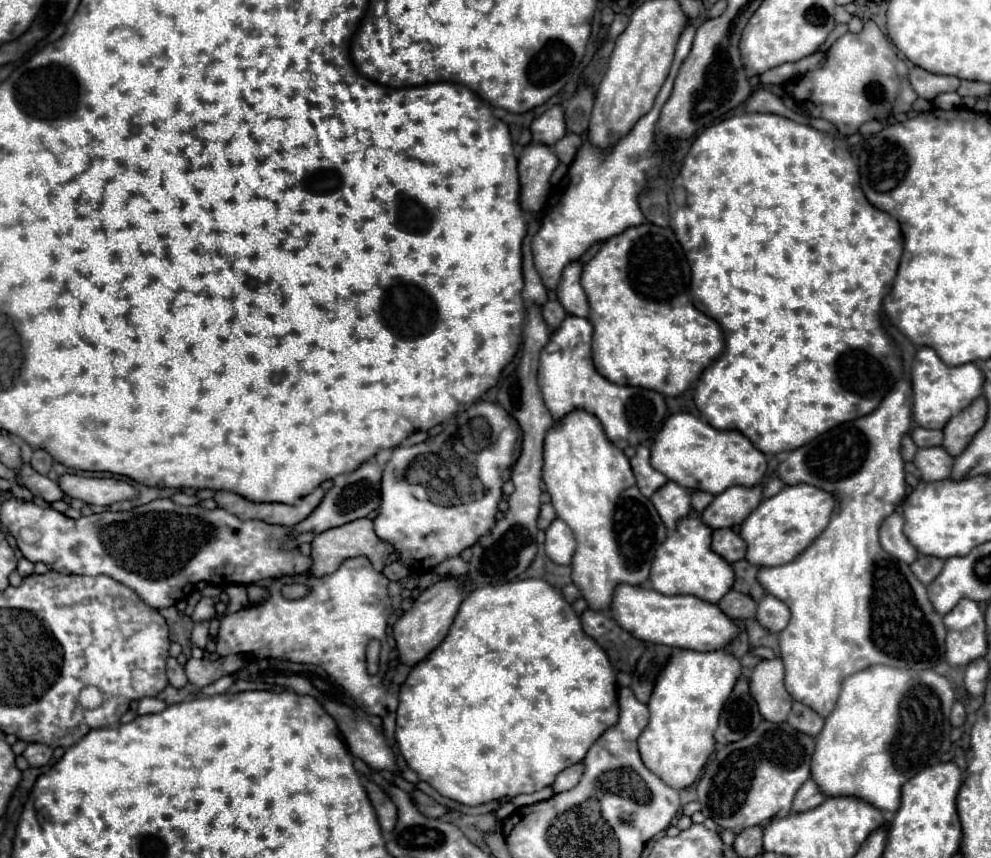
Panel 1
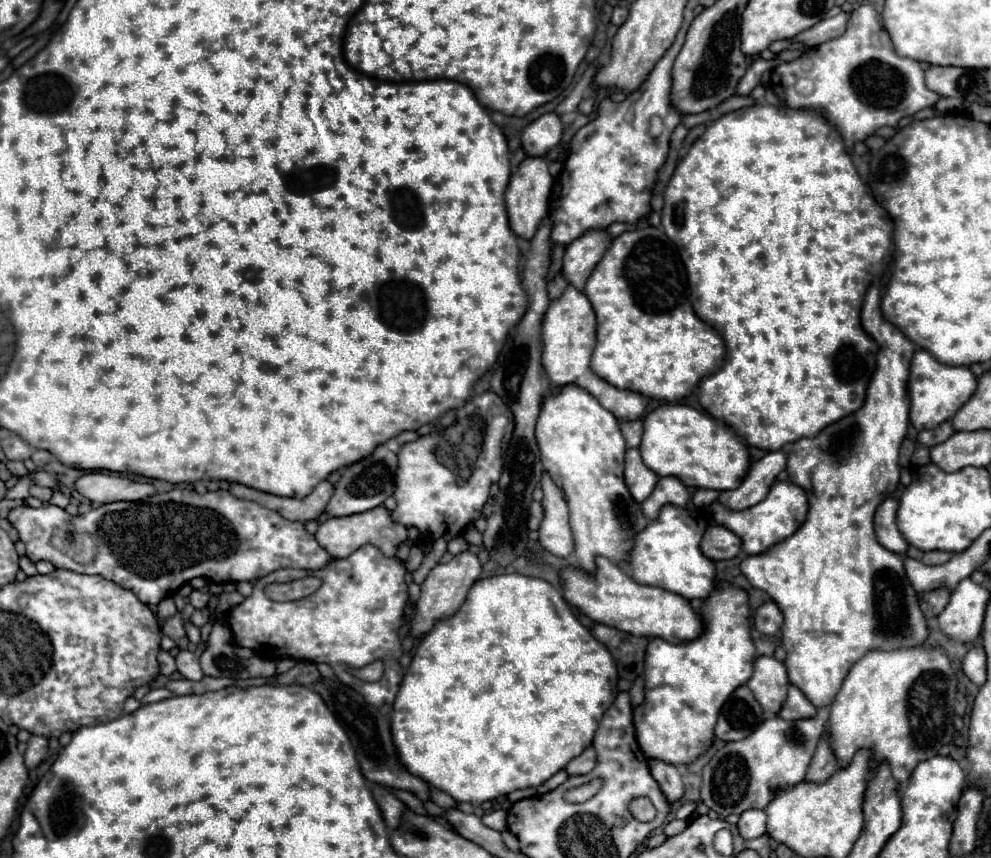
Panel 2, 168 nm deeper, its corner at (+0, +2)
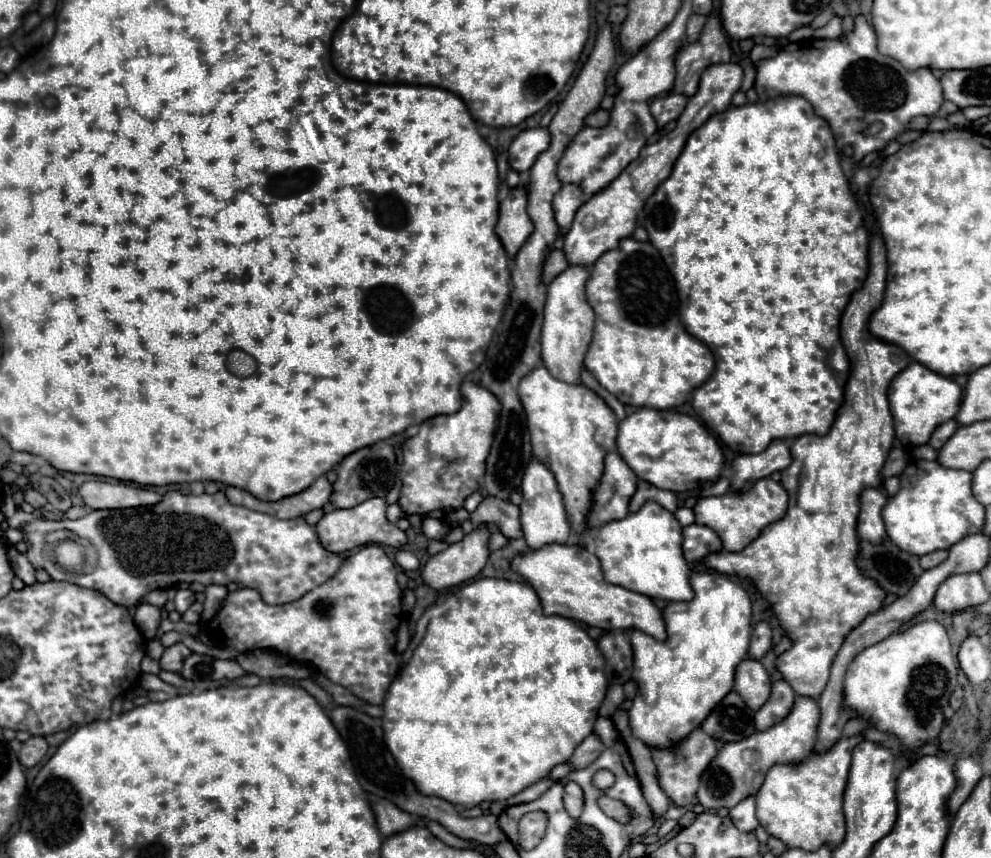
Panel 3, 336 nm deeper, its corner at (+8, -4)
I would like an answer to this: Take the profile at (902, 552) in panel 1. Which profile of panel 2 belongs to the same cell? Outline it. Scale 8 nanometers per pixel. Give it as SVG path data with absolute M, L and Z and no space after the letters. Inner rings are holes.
M894 498L884 500L876 510L874 526L876 526L878 542L884 548L888 548L890 552L896 552L896 554L904 554L908 550L908 542L896 528L896 508L898 508L898 502Z

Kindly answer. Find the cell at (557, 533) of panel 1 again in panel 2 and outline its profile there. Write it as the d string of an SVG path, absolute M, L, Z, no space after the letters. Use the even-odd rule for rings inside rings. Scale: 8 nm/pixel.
M548 474L542 476L542 490L544 490L544 518L538 528L540 544L552 552L554 556L568 558L574 550L572 530L568 524L568 506L564 502L562 492L550 480Z

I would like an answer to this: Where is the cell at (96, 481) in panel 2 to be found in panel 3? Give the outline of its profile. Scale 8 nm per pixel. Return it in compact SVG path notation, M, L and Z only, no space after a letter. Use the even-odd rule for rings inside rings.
M84 482L78 490L84 504L94 510L122 510L138 506L154 506L160 502L160 494L130 484L112 484L112 482Z

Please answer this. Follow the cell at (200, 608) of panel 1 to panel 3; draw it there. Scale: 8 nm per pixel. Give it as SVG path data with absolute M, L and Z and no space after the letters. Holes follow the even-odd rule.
M178 590L176 592L176 598L174 598L174 606L176 606L176 612L184 614L188 610L188 606L196 600L194 592L192 590Z

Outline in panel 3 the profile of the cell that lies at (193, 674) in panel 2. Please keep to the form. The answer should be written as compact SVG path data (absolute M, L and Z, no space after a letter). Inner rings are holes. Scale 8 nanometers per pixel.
M174 644L168 646L160 658L160 668L162 670L170 670L170 672L180 672L186 656L190 654L190 650L184 644Z

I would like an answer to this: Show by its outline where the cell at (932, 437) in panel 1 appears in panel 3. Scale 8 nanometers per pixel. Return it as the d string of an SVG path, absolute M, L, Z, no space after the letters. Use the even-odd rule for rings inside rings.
M948 420L948 422L944 422L942 426L938 426L936 430L934 430L934 434L932 434L932 438L930 438L930 446L932 448L936 448L936 450L940 450L942 446L944 446L944 442L956 432L956 428L958 428L958 422L956 420Z

